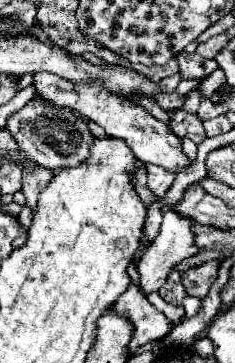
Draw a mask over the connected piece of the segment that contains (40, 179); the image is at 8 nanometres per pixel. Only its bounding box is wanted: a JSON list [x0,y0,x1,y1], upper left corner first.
[22,169,54,211]

